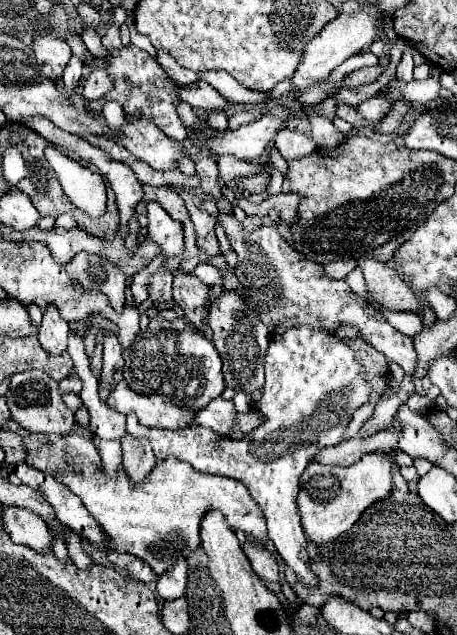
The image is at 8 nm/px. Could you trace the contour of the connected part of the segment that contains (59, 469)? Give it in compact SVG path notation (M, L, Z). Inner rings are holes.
M33 434L33 436L25 436L23 444L29 450L27 460L25 460L29 466L51 474L55 480L59 480L61 484L71 488L71 492L81 498L81 502L85 504L89 514L99 522L99 526L111 538L109 548L135 554L137 558L145 560L157 574L163 574L167 566L177 562L177 558L187 558L191 552L195 552L197 542L199 542L199 524L205 518L205 514L211 510L219 510L225 516L227 524L233 530L243 530L249 540L259 542L263 546L269 544L269 536L267 536L267 528L265 528L265 514L263 514L261 506L253 500L247 486L235 478L225 478L225 476L217 476L217 474L199 474L199 472L191 470L191 466L187 466L187 462L175 462L173 458L169 458L167 462L155 464L155 468L151 470L153 476L147 482L143 482L139 486L131 486L131 482L123 470L119 470L117 480L105 478L105 474L99 470L99 452L95 452L95 446L89 436L65 434L65 436L59 436L51 442L43 442L43 440L35 438L35 434Z

